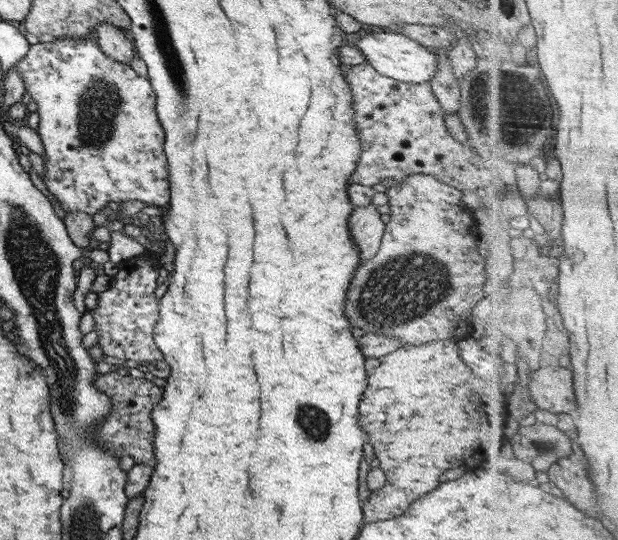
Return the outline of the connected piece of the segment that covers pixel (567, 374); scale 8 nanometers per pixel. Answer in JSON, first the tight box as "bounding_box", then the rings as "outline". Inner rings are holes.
{"bounding_box":[528,366,577,414],"outline":[[[569,366],[537,368],[532,373],[528,388],[535,409],[547,410],[554,414],[570,414],[577,410],[574,371]]]}

